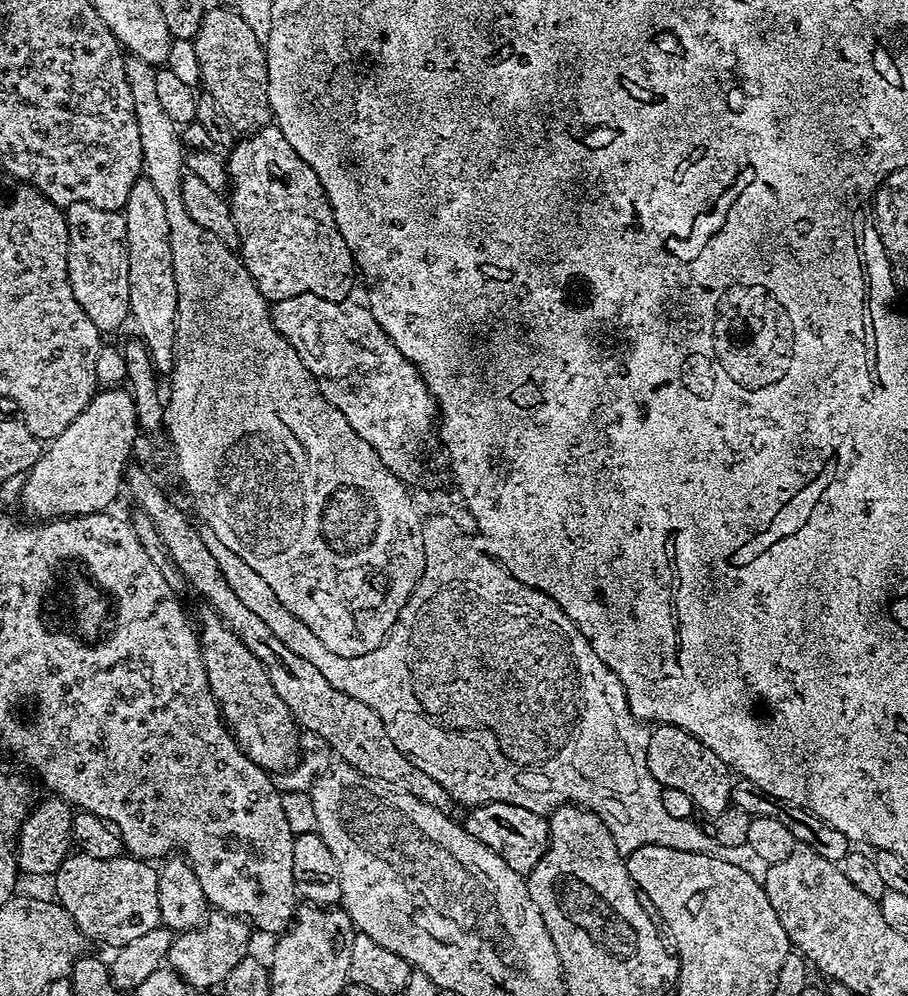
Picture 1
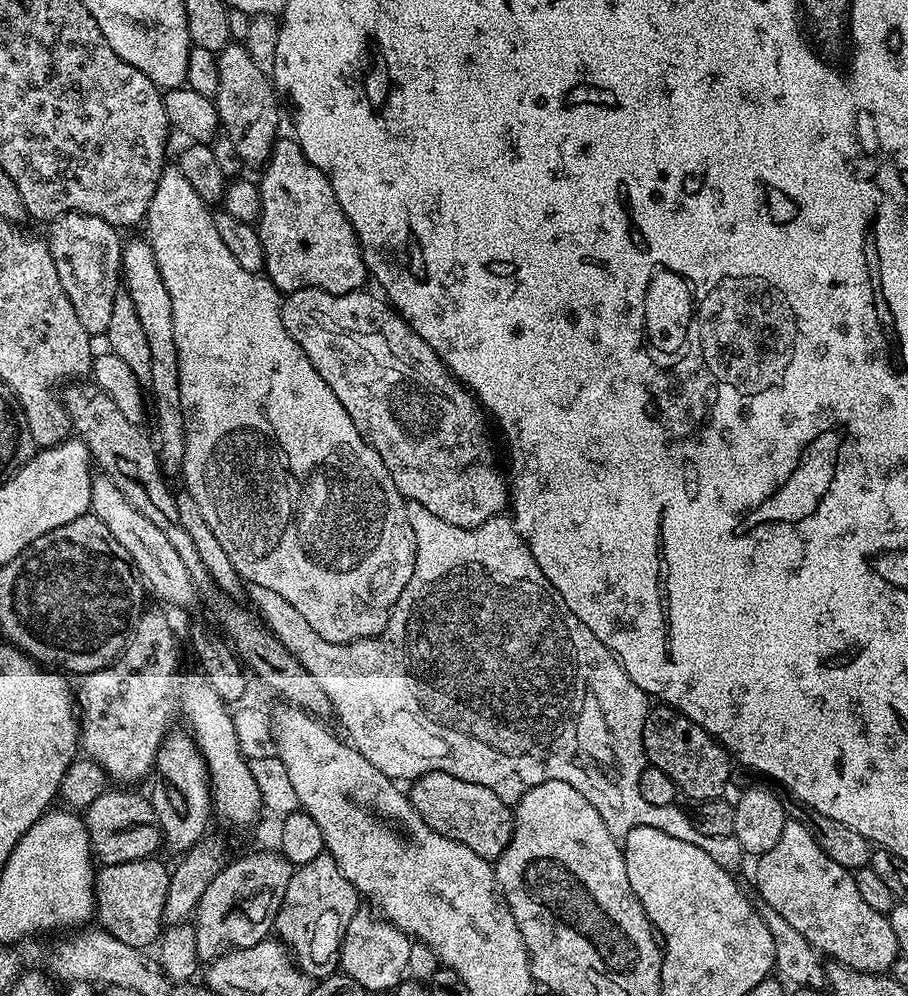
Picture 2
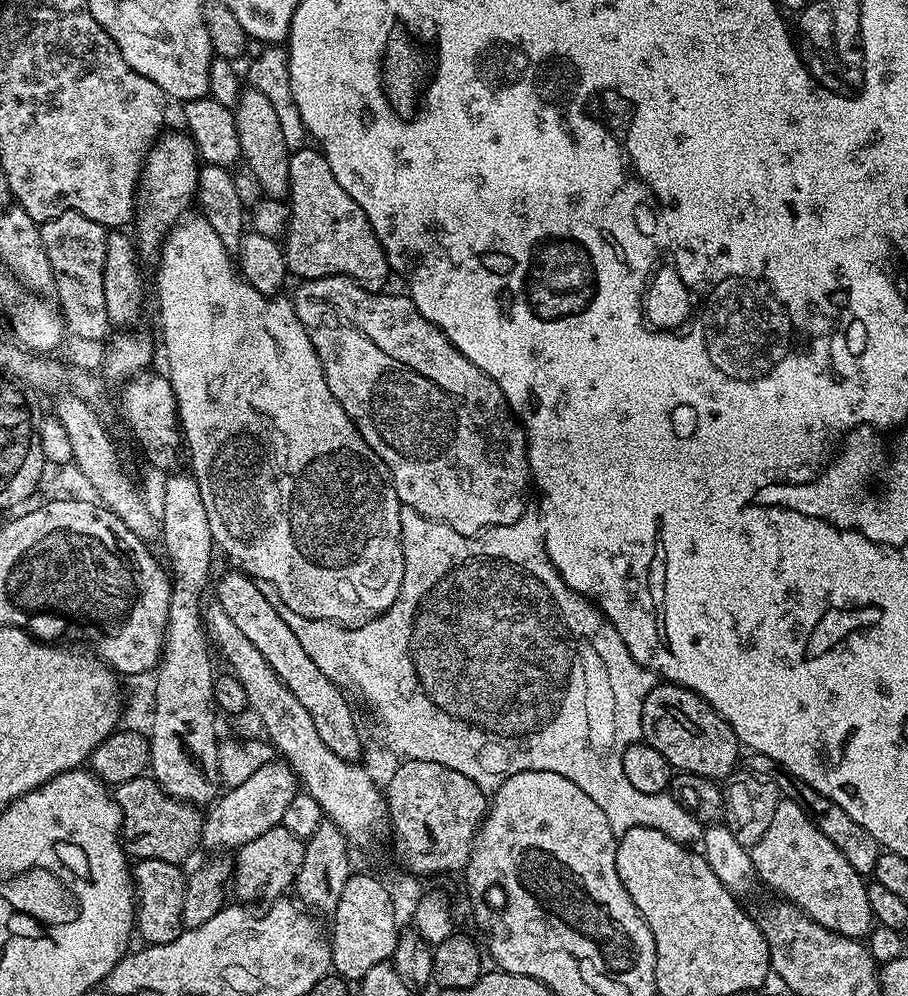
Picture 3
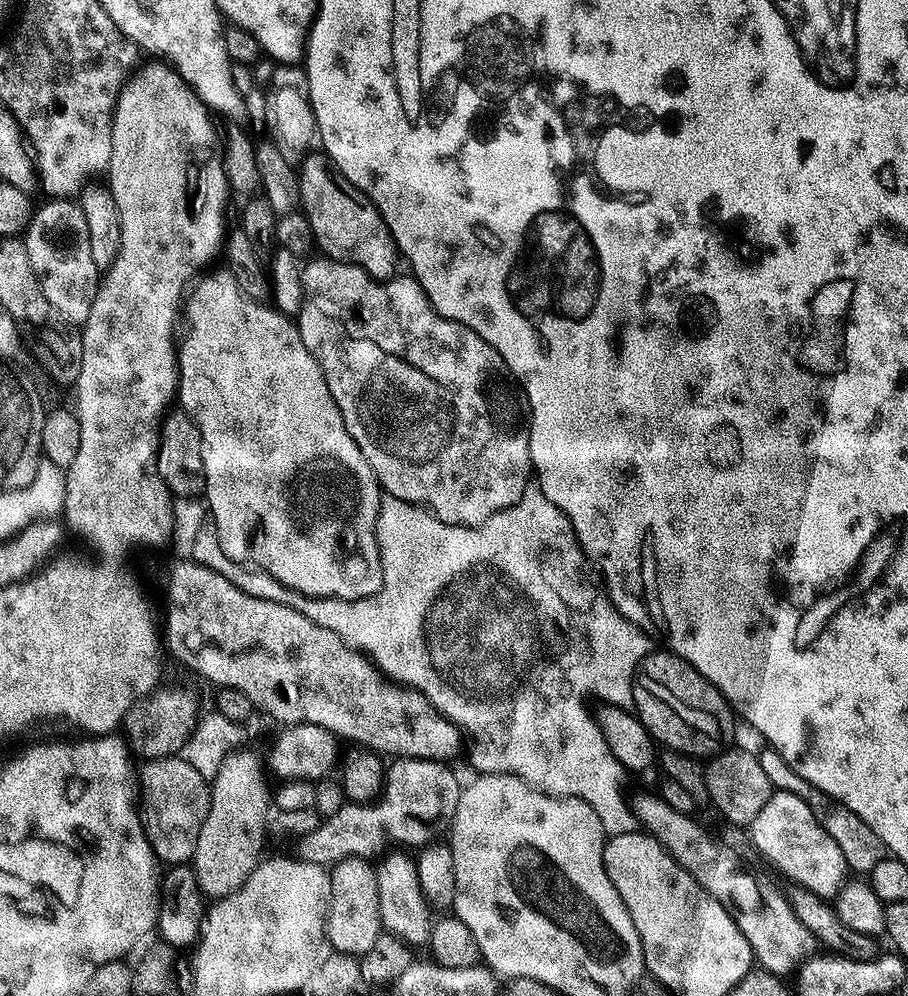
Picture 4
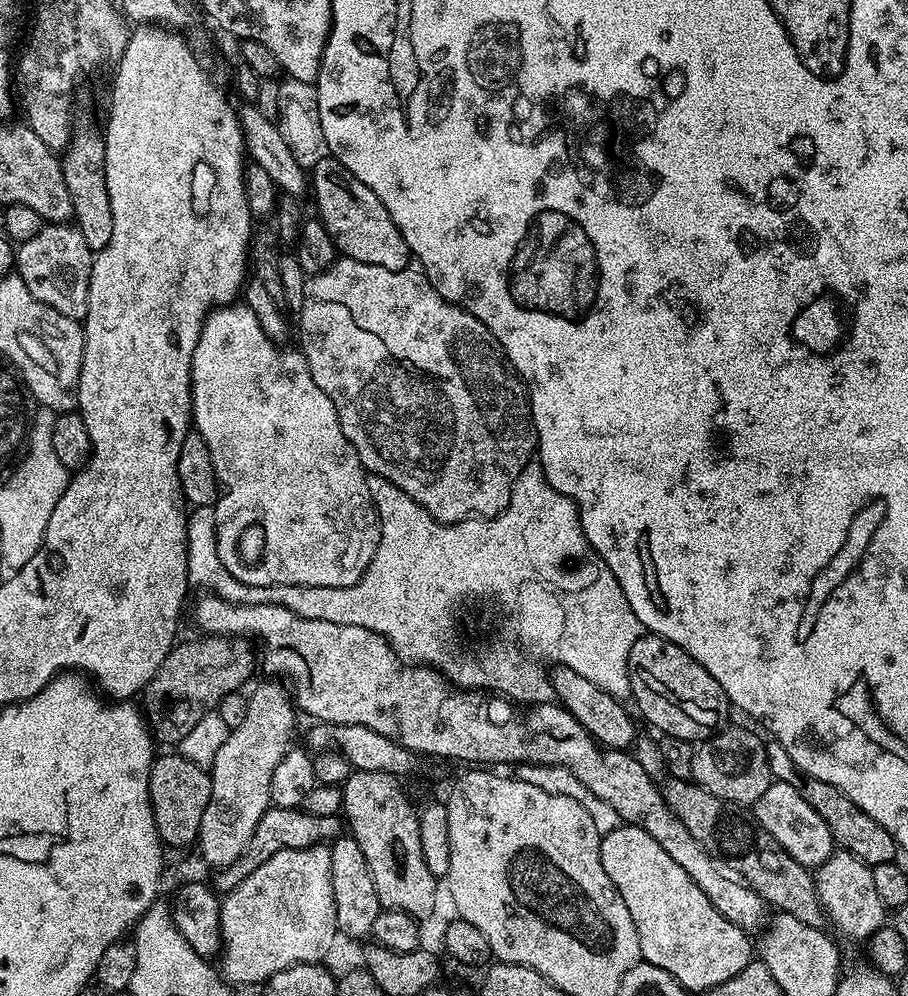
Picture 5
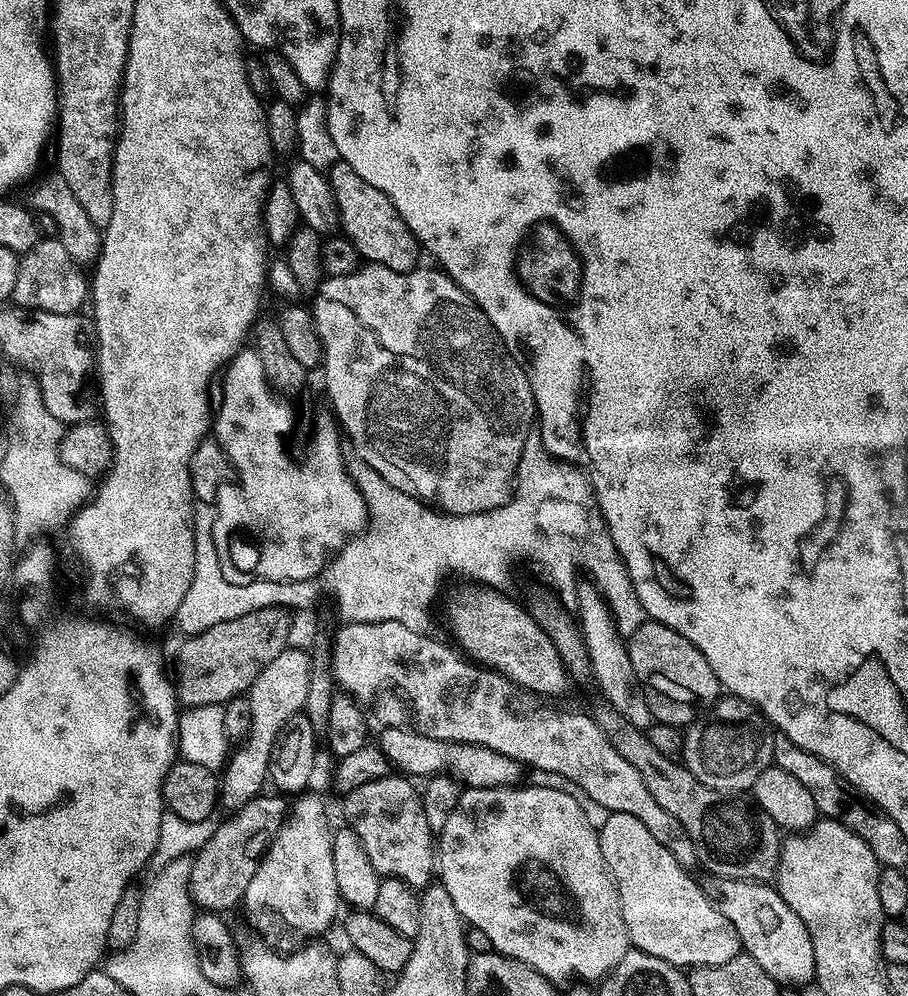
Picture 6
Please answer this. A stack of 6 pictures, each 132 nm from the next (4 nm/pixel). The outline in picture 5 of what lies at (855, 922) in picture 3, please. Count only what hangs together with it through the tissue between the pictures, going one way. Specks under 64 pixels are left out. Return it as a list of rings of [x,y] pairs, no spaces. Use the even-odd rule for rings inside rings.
[[[776,780],[769,783],[766,794],[758,798],[754,805],[754,819],[760,827],[798,862],[809,870],[815,870],[821,864],[826,863],[832,857],[834,851],[834,841],[830,834],[830,826],[822,822],[822,814],[806,802],[806,798],[801,794],[796,784],[787,784],[785,780]]]

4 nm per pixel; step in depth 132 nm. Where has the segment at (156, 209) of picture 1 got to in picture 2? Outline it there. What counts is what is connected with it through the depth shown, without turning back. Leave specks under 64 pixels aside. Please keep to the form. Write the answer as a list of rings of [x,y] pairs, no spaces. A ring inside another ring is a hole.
[[[143,237],[123,245],[121,249],[121,275],[125,291],[130,294],[134,308],[141,319],[142,330],[149,340],[151,378],[148,386],[154,394],[156,424],[158,426],[158,455],[161,467],[176,471],[183,465],[185,456],[185,416],[181,404],[180,375],[178,374],[178,352],[174,341],[174,322],[172,299],[166,291],[161,271],[151,243]]]

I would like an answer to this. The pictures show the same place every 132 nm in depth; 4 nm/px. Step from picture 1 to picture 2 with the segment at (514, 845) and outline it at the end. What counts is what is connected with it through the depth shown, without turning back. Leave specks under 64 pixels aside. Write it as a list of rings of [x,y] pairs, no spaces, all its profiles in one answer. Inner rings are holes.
[[[428,772],[411,781],[409,788],[412,789],[407,789],[408,801],[422,814],[430,830],[458,841],[484,860],[495,862],[500,859],[512,837],[514,812],[505,800],[494,794],[494,790],[445,772]]]

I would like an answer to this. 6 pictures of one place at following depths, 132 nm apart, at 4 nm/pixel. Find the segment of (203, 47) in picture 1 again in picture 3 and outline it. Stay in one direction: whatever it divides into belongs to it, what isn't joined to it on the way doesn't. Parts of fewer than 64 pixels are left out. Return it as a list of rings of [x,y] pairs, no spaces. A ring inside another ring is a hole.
[[[249,87],[241,91],[240,100],[236,103],[234,111],[243,163],[252,171],[254,178],[258,178],[267,199],[284,200],[290,186],[292,152],[286,146],[282,125],[278,123],[278,113],[270,103],[270,98],[266,98],[266,94],[262,94],[257,88]]]

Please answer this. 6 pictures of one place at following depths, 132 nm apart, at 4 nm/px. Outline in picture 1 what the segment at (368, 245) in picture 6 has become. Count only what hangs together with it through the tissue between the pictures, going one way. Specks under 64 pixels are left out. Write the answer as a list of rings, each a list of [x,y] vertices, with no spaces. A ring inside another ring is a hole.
[[[269,126],[245,135],[227,153],[226,163],[232,192],[232,216],[240,239],[238,255],[265,300],[275,302],[309,292],[330,302],[347,301],[358,269],[346,246],[346,238],[342,238],[342,230],[338,230],[338,222],[334,222],[334,210],[326,198],[326,190],[322,190],[322,182],[318,182],[318,174],[298,158],[294,146],[286,142],[286,134],[282,134],[280,128]]]

